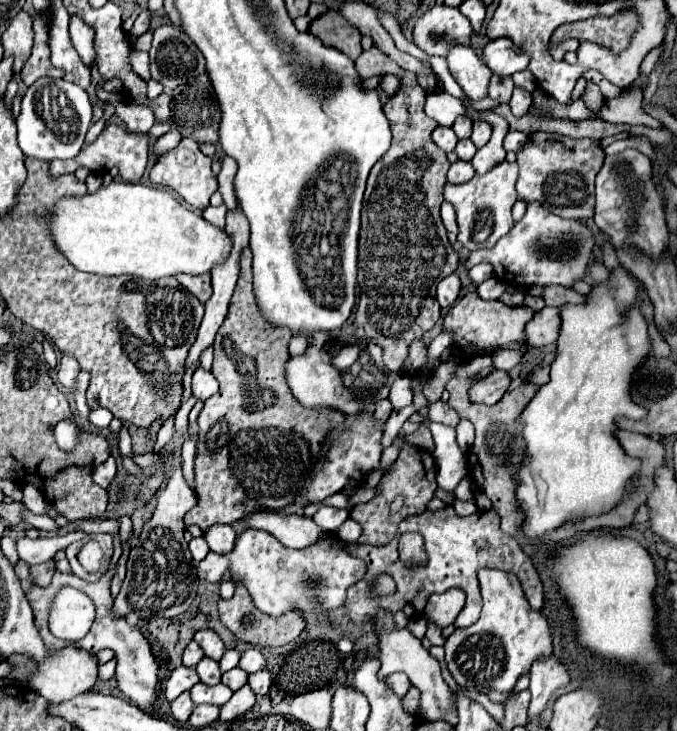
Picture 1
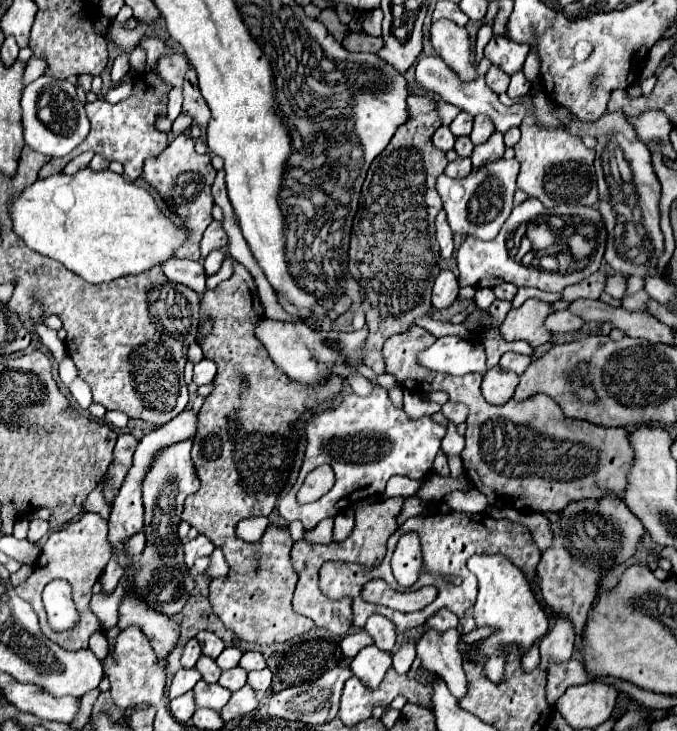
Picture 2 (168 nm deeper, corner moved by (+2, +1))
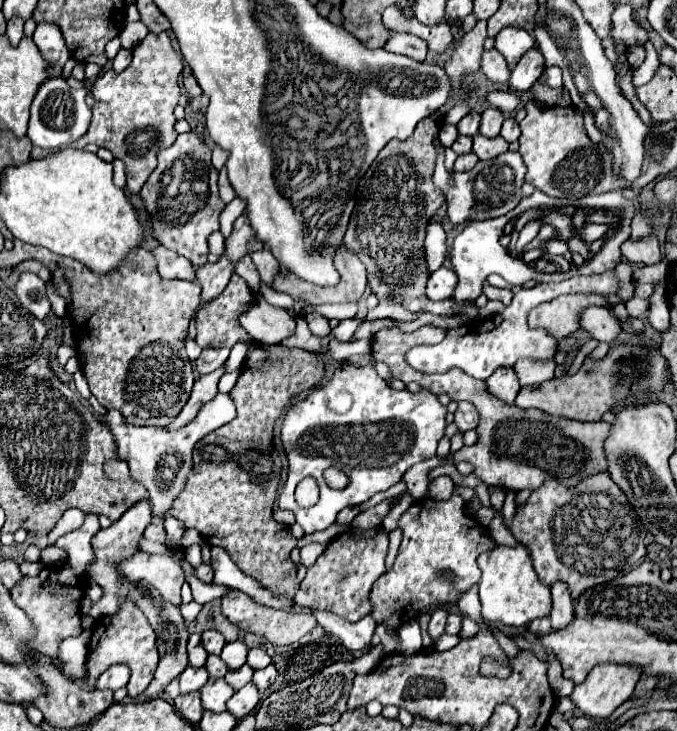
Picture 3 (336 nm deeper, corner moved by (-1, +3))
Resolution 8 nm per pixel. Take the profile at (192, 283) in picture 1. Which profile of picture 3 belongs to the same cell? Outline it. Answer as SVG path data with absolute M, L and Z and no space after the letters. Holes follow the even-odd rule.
M157 247L151 253L155 255L157 271L163 279L187 279L187 281L195 279L195 269L191 263L187 263L185 257L175 255L165 247Z

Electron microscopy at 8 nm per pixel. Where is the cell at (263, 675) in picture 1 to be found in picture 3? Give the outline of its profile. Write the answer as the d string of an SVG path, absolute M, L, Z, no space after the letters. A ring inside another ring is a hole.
M269 665L269 667L265 667L265 669L257 669L257 671L255 671L253 683L255 683L255 687L257 687L259 691L265 691L265 689L275 681L275 677L277 677L277 669L275 669L273 665Z

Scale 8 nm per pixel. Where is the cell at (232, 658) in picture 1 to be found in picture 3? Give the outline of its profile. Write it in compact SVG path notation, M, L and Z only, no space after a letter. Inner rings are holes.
M233 641L233 643L227 643L223 647L223 653L221 653L221 659L227 663L229 669L237 669L241 665L245 665L245 659L247 659L247 645L243 641Z

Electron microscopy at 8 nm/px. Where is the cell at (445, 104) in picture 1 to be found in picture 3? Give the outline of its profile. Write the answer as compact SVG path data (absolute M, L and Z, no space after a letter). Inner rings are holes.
M475 135L475 139L473 139L473 153L479 159L493 159L499 153L507 151L507 147L509 147L509 143L501 135L493 137L493 139L487 139L483 135Z

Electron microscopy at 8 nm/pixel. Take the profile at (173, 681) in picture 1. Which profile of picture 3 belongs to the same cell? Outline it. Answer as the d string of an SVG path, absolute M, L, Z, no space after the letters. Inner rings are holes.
M187 667L181 675L179 675L179 685L181 685L181 693L191 693L191 691L199 691L205 683L207 683L209 675L207 669L195 669L195 667Z

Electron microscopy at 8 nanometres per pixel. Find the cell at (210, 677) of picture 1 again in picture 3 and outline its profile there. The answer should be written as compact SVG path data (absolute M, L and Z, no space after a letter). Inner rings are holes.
M215 655L207 657L205 669L209 671L211 677L225 677L225 673L227 673L227 665L221 661L221 657L215 657Z

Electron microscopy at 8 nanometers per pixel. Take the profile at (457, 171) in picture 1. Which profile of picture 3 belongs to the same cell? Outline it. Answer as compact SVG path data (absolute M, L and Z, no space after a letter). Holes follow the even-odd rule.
M465 153L465 155L459 155L457 161L455 161L455 171L471 171L477 163L477 155L475 153Z

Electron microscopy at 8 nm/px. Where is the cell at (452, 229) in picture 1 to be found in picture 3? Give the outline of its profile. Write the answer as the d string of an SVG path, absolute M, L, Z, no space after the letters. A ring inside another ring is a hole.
M429 223L427 227L427 235L425 235L425 259L427 259L427 271L433 273L437 271L445 257L447 257L447 245L445 245L445 231L441 227L441 223Z

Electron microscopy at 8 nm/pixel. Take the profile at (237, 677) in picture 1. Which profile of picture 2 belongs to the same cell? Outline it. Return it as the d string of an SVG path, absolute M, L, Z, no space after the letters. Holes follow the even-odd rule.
M234 667L234 669L228 669L228 671L222 671L222 677L220 677L220 685L230 689L230 691L236 691L240 687L246 685L246 671L242 667Z

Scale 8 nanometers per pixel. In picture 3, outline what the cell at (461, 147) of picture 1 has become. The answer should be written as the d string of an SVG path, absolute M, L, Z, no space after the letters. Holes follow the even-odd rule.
M457 137L457 141L451 145L451 149L457 153L457 155L463 155L463 153L469 153L473 147L473 137Z

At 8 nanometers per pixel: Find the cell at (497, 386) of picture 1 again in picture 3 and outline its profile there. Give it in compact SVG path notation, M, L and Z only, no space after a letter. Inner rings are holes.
M501 367L501 369L497 369L497 371L487 379L487 387L489 387L489 391L491 391L495 397L499 397L499 399L503 399L503 401L507 401L507 403L513 403L515 397L517 397L517 393L519 393L519 389L521 389L519 379L517 379L517 375L515 375L515 371L513 371L511 367Z

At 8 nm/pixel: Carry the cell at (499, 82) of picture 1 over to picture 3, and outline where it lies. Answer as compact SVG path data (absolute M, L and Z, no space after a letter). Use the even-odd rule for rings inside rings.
M495 49L483 51L483 55L481 55L481 71L495 83L505 83L509 79L507 63L505 63L503 55L499 55L499 51L495 51Z

